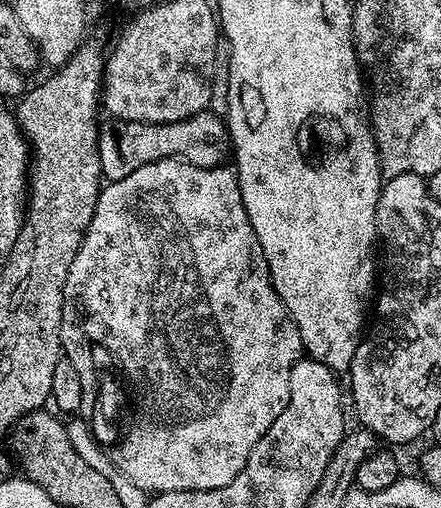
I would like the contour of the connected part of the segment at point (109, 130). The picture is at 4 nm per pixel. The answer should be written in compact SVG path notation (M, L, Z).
M208 108L199 111L195 116L187 116L187 120L167 124L128 122L122 118L105 121L97 128L97 147L101 177L109 182L123 180L123 176L131 176L135 168L164 158L181 158L196 166L211 167L224 163L225 157L228 159L231 154L226 119L213 114Z

